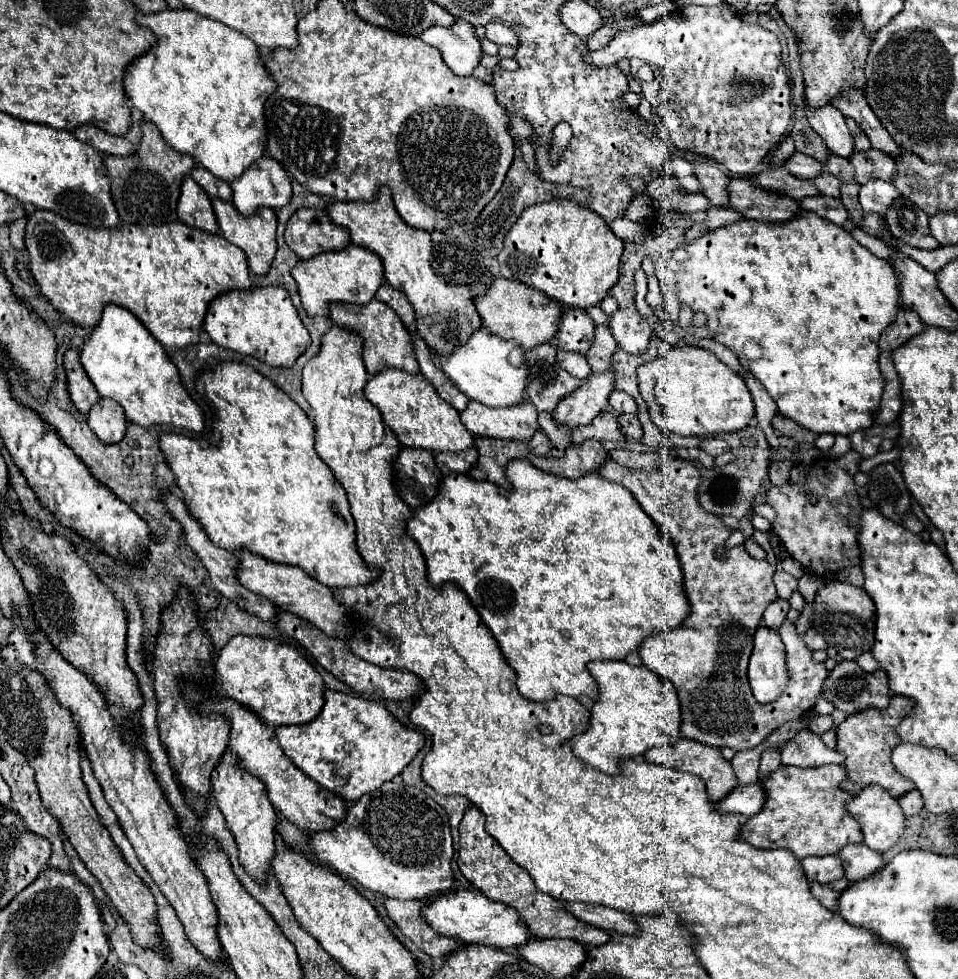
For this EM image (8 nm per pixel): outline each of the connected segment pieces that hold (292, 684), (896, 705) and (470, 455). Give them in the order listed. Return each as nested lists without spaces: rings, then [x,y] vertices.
[[[235,636],[215,658],[215,672],[225,696],[249,708],[271,726],[307,724],[323,706],[325,684],[321,674],[295,644],[261,636]]]
[[[893,696],[891,704],[883,710],[869,708],[865,712],[849,716],[843,724],[837,728],[837,750],[845,754],[845,768],[847,768],[847,780],[841,784],[841,788],[849,794],[859,794],[869,784],[883,786],[893,798],[901,798],[909,790],[913,790],[913,782],[909,782],[905,776],[897,774],[897,770],[891,764],[891,752],[895,746],[901,744],[901,738],[897,736],[895,728],[899,722],[909,716],[913,710],[913,700],[905,696]]]
[[[469,448],[467,452],[459,452],[459,454],[451,454],[451,452],[435,454],[437,468],[441,470],[443,476],[447,476],[451,472],[465,474],[469,468],[473,468],[477,464],[477,458],[479,458],[479,454],[475,448]]]

